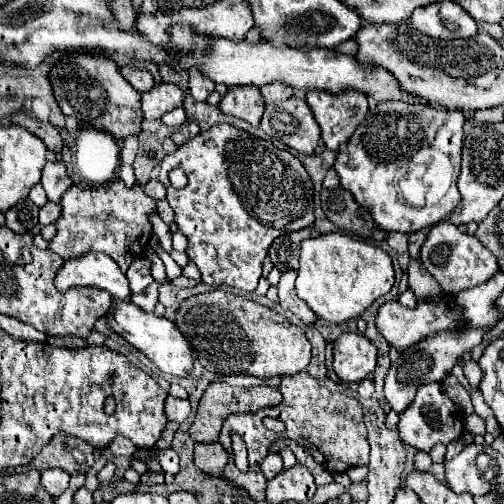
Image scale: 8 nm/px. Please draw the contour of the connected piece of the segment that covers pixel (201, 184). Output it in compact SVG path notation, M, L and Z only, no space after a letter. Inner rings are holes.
M230 124L212 126L178 146L174 154L166 154L160 162L158 180L168 190L166 200L174 210L178 230L188 238L186 254L198 266L202 282L208 286L232 286L242 292L252 292L262 276L262 260L266 258L270 244L278 236L306 228L314 222L312 182L300 160L288 150ZM178 166L188 174L188 184L182 190L176 190L168 180L168 172Z

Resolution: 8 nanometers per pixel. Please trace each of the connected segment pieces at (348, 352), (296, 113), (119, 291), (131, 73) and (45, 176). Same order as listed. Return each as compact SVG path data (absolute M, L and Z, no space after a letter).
M344 332L334 340L334 372L344 382L360 382L374 372L376 346L362 334Z
M302 98L266 104L260 128L268 136L306 156L316 150L320 140L320 128Z
M88 252L80 258L68 258L58 268L54 286L64 292L74 286L96 286L108 290L114 300L124 300L130 294L126 274L112 258L100 252Z
M124 66L122 74L132 84L132 88L138 90L140 94L148 92L152 88L152 84L154 84L154 78L152 78L152 74L148 70L138 70L138 68L132 68L132 66Z
M62 160L46 162L42 170L42 182L46 196L50 202L60 202L62 194L72 186L72 178L66 172L66 164Z

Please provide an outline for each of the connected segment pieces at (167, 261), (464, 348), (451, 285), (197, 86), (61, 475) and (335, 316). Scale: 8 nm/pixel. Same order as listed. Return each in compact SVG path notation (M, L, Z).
M160 249L158 251L158 256L162 260L162 262L165 266L165 269L166 269L167 277L170 280L173 280L174 278L178 277L182 274L182 269L171 258L169 253L165 252L163 249Z
M462 328L458 332L444 330L444 332L438 332L438 334L430 334L424 340L406 348L402 352L402 356L396 362L392 362L392 366L388 370L388 376L386 376L386 382L384 382L384 394L386 394L386 400L390 402L390 406L396 412L406 410L408 402L412 402L412 398L414 398L414 392L424 382L440 382L442 378L446 378L452 372L452 366L456 364L456 358L470 352L476 344L480 344L486 332L488 330L468 330L468 328Z
M444 220L444 222L438 222L436 226L432 226L426 242L422 244L420 262L440 282L440 286L446 294L458 294L460 290L474 288L498 272L498 262L496 262L494 254L488 248L484 248L476 236L462 232L450 220Z
M190 68L188 74L190 74L190 80L188 80L190 94L194 96L194 100L204 102L214 92L214 82L208 76L204 76L200 70L196 70L196 68Z
M48 468L42 472L42 486L52 494L52 498L58 498L68 488L70 474L60 468Z
M340 232L308 238L300 246L296 292L322 320L342 324L348 322L350 318L360 316L376 298L390 292L392 284L394 284L392 260L378 246L360 242Z

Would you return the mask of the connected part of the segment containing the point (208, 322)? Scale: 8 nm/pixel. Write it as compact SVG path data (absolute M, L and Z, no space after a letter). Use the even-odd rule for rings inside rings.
M212 290L186 298L176 310L176 326L190 342L200 364L216 374L252 374L258 378L294 376L306 370L310 362L310 342L304 330L278 320L280 312L266 308L254 300Z

